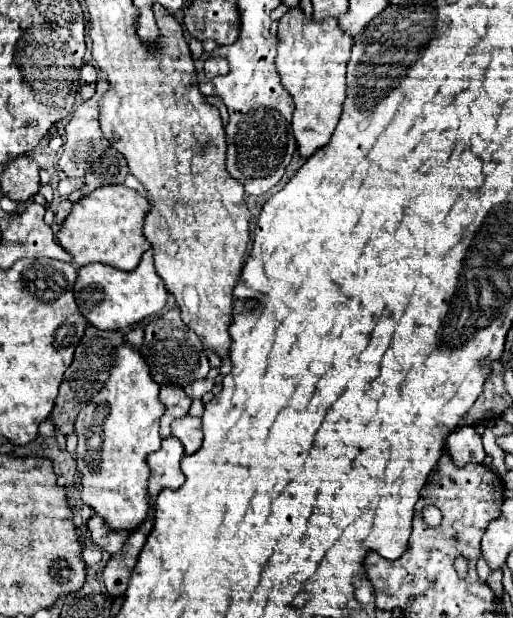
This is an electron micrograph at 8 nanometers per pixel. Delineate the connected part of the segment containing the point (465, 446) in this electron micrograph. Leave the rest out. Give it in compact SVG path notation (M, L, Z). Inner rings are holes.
M462 426L448 436L448 454L460 468L470 462L480 464L486 456L480 434L472 426Z

